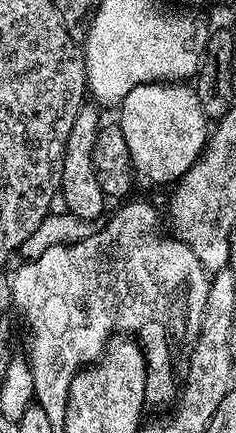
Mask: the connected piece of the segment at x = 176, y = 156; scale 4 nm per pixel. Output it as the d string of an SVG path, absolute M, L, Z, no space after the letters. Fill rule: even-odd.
M167 81L164 83L142 83L134 87L124 97L120 104L122 120L120 126L124 133L124 141L128 141L128 153L132 153L134 177L139 184L147 183L150 187L162 187L165 183L177 184L188 169L202 155L208 138L208 120L202 112L200 97L193 86L182 81Z

